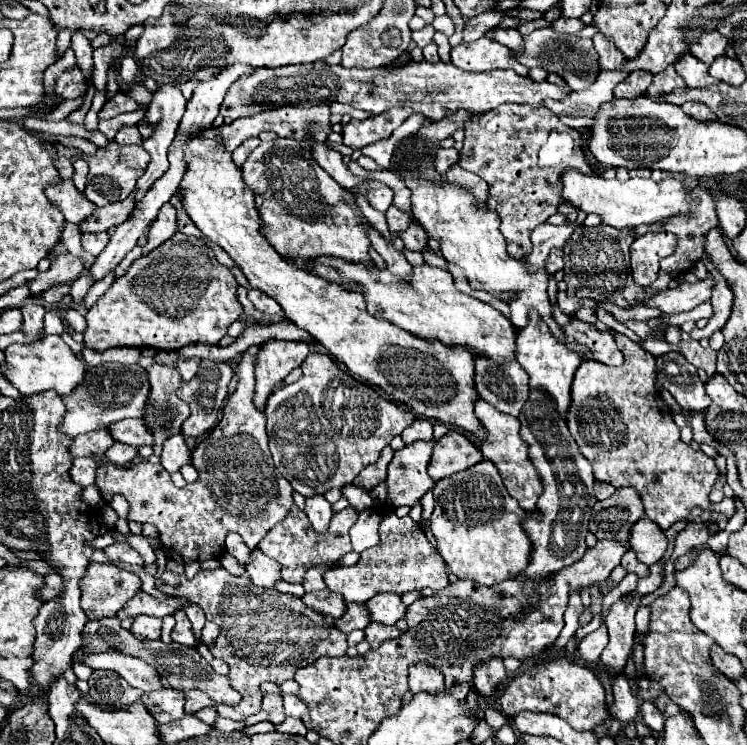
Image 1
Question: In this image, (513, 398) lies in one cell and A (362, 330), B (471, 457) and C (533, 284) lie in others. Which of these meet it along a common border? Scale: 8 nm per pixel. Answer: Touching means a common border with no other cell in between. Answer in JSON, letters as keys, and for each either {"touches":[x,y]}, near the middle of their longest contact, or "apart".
{"A":{"touches":[473,379]},"B":"apart","C":"apart"}

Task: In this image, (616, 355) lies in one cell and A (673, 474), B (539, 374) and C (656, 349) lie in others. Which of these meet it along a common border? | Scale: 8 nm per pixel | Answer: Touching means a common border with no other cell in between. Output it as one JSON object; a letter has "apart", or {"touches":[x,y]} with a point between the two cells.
{"A":{"touches":[607,363]},"B":{"touches":[572,350]},"C":"apart"}

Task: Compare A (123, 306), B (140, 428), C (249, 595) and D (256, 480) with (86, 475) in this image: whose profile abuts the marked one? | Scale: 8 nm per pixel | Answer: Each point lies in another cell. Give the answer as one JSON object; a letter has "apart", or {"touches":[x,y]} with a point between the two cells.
{"A":"apart","B":"apart","C":"apart","D":{"touches":[96,472]}}

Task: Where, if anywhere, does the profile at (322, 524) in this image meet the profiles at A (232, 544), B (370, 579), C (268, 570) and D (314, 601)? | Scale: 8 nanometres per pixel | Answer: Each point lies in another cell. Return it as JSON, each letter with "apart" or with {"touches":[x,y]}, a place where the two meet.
{"A":"apart","B":"apart","C":"apart","D":"apart"}

